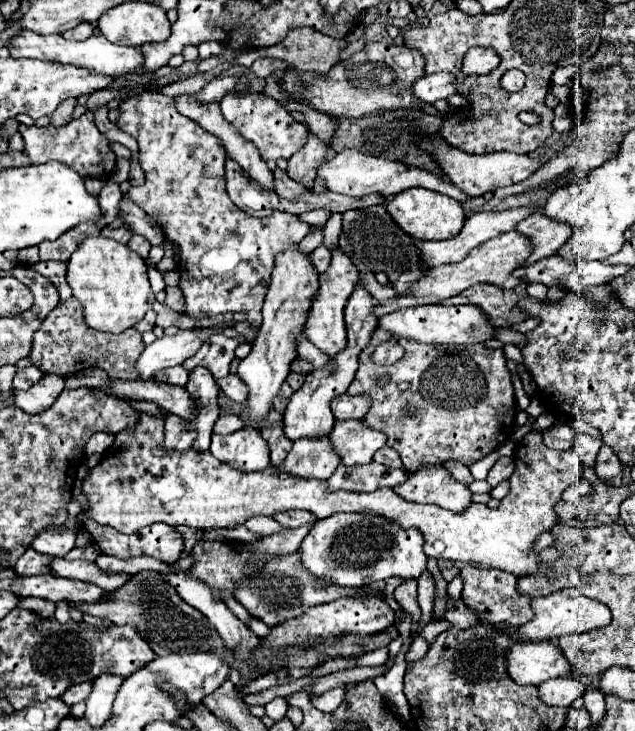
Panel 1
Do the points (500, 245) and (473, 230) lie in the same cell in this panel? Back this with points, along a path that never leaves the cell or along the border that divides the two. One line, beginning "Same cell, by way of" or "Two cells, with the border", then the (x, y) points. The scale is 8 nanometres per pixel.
Two cells, with the border (452, 264), (464, 260), (467, 254), (471, 253), (471, 250), (483, 245), (483, 242), (488, 242), (491, 238), (499, 236), (499, 234), (515, 229)

